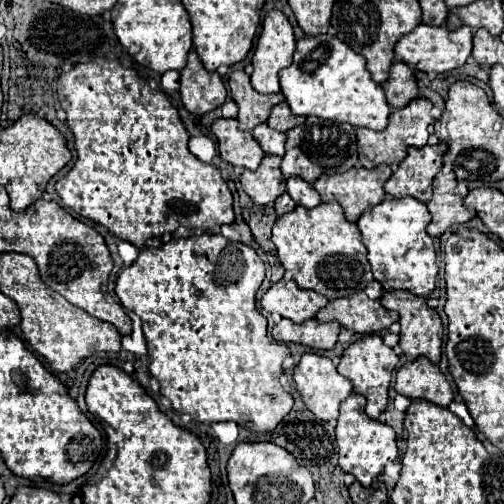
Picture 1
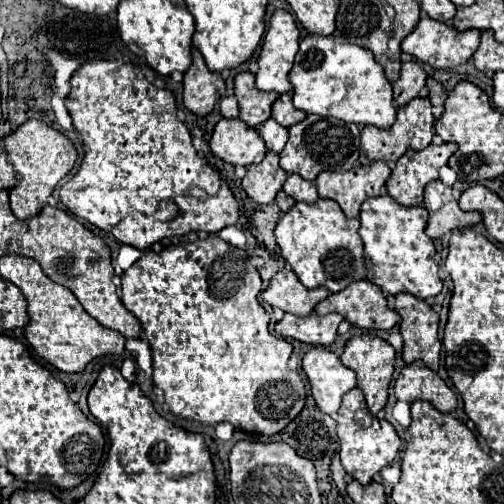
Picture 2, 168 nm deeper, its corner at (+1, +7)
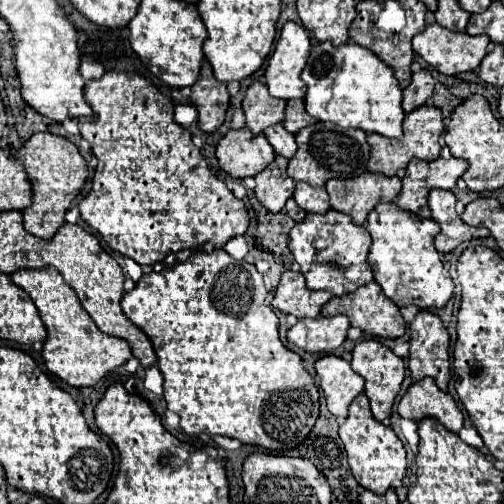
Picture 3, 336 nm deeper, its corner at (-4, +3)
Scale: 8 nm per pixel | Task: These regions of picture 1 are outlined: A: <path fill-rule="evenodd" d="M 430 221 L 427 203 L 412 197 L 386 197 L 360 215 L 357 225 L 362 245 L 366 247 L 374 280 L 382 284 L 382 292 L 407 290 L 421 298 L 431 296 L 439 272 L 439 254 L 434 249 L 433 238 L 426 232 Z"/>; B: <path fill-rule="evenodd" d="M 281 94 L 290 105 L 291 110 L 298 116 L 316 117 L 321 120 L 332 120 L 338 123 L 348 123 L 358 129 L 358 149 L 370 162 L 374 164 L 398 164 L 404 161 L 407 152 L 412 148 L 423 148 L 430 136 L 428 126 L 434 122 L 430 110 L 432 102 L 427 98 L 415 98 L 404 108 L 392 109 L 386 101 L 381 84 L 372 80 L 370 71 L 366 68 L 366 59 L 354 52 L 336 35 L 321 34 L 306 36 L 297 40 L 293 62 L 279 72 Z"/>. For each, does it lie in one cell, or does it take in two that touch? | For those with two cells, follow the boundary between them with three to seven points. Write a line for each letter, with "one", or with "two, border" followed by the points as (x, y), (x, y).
A: one
B: two, border (392, 109), (389, 113), (388, 123), (383, 129), (372, 130), (362, 126), (357, 128)

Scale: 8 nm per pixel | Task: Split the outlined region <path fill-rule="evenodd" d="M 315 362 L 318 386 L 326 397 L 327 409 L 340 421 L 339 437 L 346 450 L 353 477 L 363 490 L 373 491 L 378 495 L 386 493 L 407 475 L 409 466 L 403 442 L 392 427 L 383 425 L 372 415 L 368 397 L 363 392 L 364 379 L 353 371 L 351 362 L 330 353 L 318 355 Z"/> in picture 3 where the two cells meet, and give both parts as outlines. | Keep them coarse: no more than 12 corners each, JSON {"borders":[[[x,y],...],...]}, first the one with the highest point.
{"borders":[[[341,356],[315,362],[327,409],[343,421],[364,379]],[[360,393],[340,421],[352,475],[378,495],[406,477],[407,451]]]}

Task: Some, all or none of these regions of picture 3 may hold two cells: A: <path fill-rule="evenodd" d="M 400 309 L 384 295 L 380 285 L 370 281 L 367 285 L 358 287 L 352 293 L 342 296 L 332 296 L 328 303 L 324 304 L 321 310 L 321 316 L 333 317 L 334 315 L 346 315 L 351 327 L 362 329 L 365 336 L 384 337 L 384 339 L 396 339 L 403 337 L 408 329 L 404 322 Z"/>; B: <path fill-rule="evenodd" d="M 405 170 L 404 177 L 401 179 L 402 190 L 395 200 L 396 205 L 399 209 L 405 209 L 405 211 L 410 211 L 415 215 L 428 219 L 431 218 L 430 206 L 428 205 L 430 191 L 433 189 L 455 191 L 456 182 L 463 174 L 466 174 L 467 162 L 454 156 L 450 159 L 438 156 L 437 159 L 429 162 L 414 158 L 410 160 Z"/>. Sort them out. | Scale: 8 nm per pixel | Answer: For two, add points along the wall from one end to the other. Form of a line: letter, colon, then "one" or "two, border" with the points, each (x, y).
A: one
B: one

